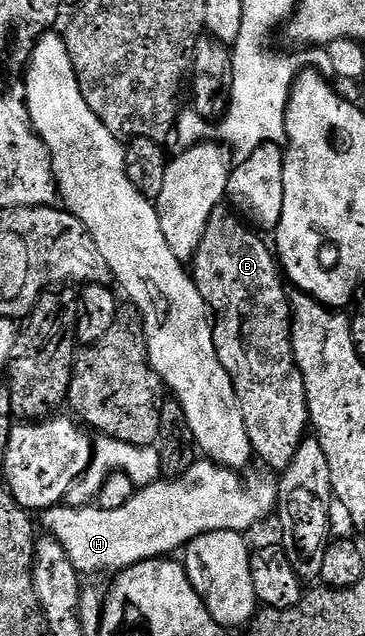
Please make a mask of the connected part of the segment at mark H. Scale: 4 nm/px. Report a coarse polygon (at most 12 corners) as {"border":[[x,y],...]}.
{"border":[[202,457],[123,507],[41,512],[83,576],[250,533],[279,506]]}

